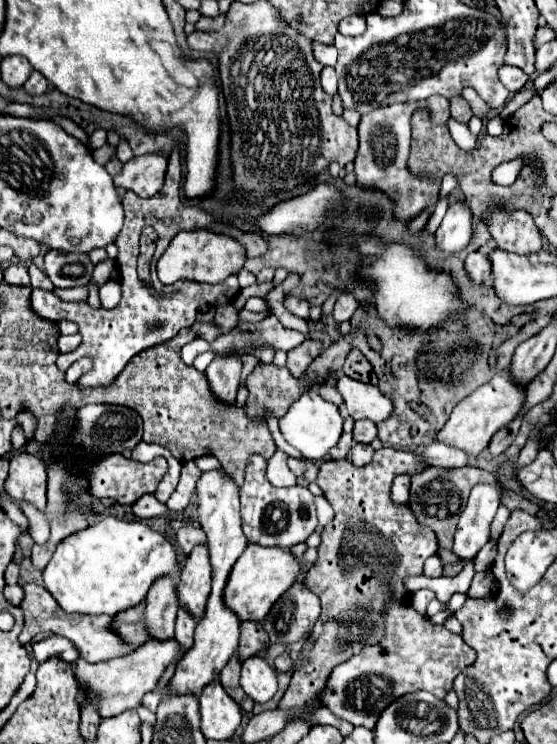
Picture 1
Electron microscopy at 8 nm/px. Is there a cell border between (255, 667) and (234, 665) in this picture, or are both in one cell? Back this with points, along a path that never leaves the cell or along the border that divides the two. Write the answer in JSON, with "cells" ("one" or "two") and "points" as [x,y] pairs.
{"cells":"two","points":[[243,661],[240,676],[240,686],[242,687],[242,690],[244,690],[244,692],[249,696],[249,699],[252,699],[255,703]]}

